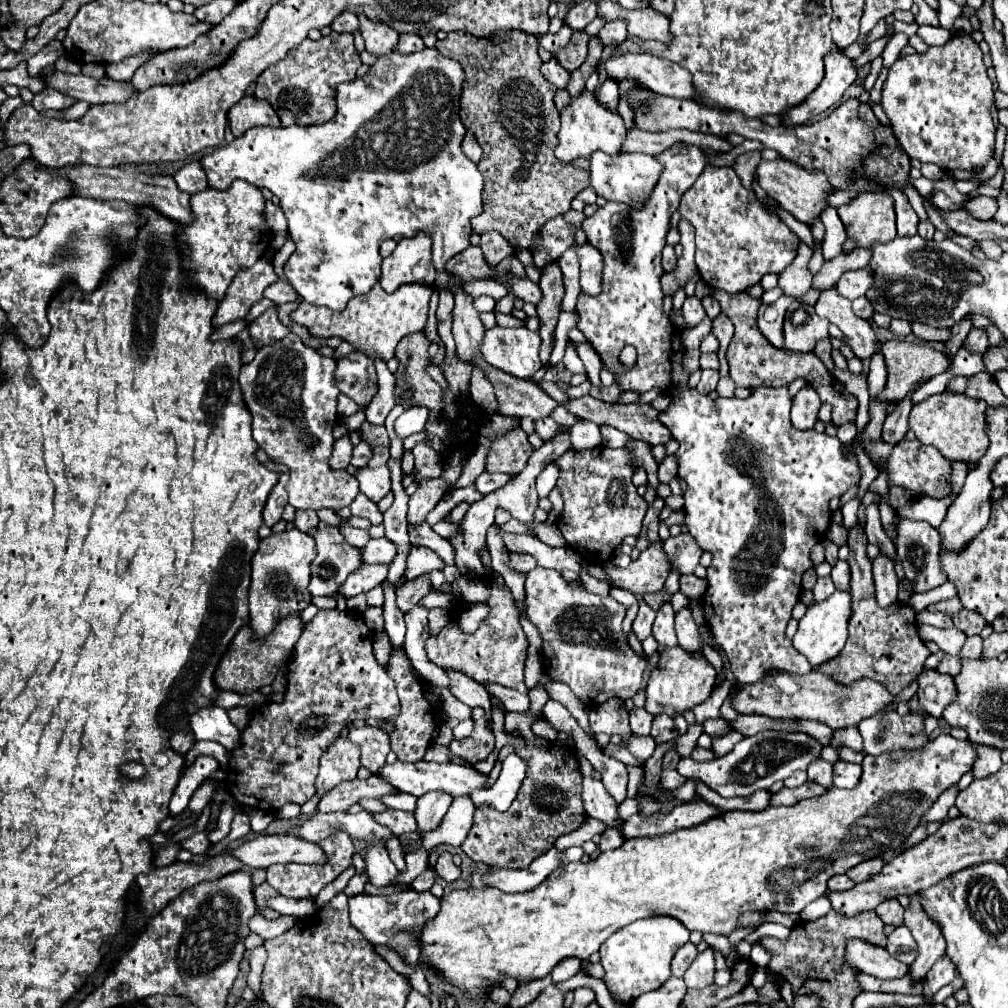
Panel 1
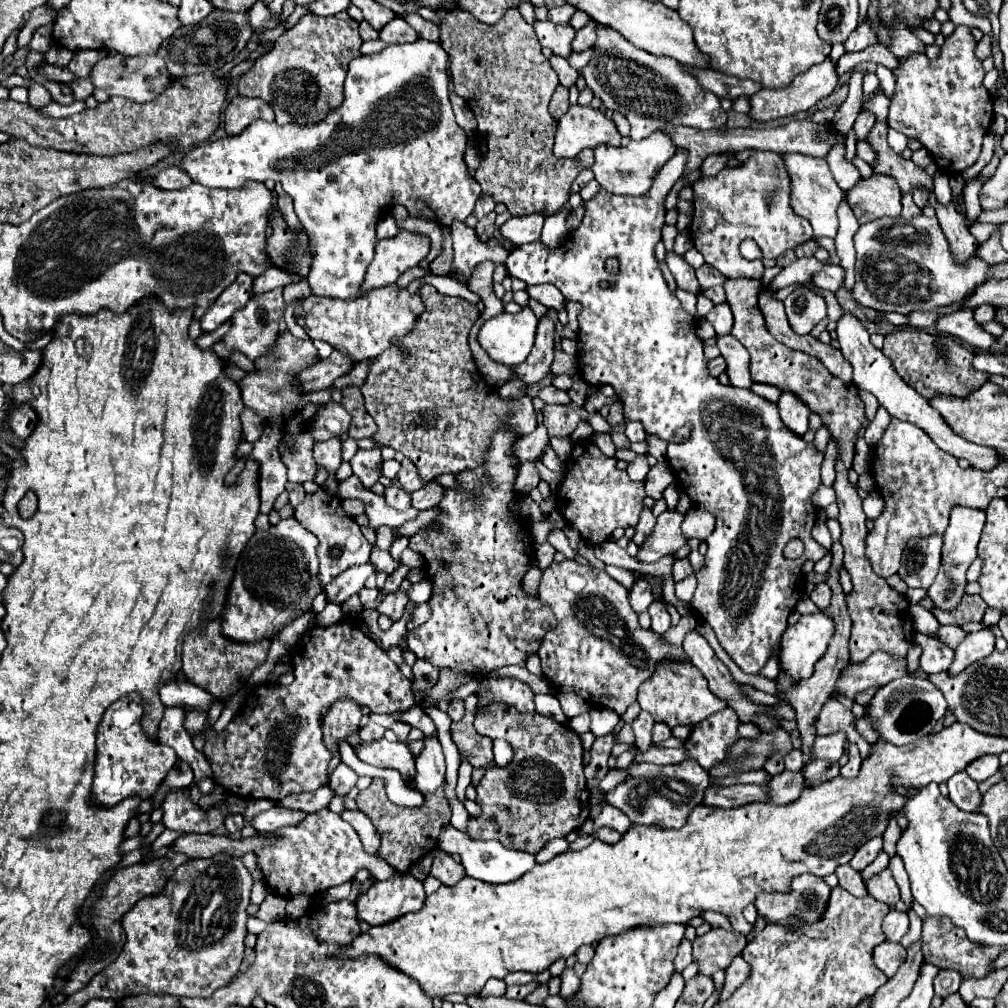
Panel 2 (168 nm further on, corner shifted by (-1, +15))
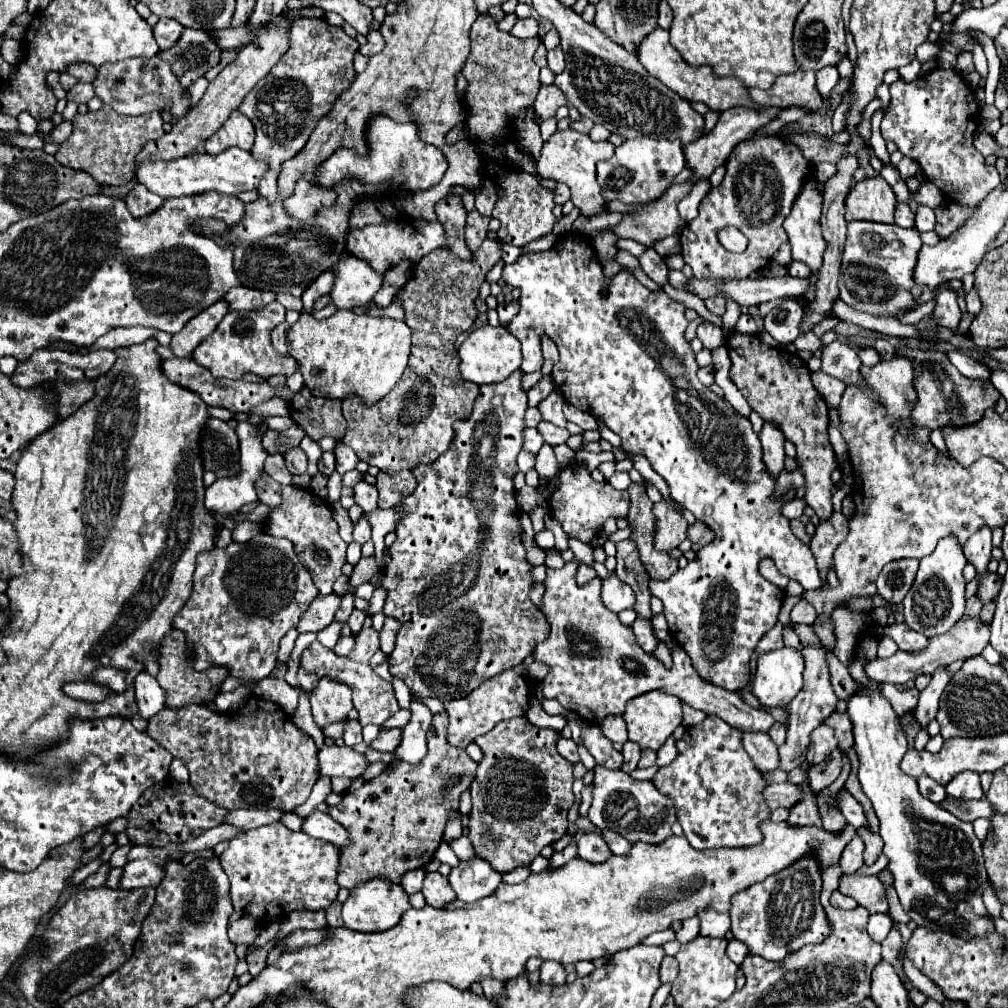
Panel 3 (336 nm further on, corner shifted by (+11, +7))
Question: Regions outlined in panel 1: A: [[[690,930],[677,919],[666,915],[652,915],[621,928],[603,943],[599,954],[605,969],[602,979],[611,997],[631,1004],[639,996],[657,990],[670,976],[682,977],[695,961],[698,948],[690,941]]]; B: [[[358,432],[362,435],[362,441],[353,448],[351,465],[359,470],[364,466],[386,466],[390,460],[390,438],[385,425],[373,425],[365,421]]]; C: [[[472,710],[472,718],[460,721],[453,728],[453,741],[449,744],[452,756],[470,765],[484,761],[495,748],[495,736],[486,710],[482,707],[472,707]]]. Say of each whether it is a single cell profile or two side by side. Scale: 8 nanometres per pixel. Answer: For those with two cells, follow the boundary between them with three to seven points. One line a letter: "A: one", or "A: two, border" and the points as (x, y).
A: two, border (690, 941), (683, 943), (672, 955), (669, 964), (672, 974)
B: two, border (362, 441), (366, 440), (373, 448), (372, 456), (367, 462), (368, 465)
C: two, border (472, 718), (474, 727), (471, 733), (460, 739), (453, 739)

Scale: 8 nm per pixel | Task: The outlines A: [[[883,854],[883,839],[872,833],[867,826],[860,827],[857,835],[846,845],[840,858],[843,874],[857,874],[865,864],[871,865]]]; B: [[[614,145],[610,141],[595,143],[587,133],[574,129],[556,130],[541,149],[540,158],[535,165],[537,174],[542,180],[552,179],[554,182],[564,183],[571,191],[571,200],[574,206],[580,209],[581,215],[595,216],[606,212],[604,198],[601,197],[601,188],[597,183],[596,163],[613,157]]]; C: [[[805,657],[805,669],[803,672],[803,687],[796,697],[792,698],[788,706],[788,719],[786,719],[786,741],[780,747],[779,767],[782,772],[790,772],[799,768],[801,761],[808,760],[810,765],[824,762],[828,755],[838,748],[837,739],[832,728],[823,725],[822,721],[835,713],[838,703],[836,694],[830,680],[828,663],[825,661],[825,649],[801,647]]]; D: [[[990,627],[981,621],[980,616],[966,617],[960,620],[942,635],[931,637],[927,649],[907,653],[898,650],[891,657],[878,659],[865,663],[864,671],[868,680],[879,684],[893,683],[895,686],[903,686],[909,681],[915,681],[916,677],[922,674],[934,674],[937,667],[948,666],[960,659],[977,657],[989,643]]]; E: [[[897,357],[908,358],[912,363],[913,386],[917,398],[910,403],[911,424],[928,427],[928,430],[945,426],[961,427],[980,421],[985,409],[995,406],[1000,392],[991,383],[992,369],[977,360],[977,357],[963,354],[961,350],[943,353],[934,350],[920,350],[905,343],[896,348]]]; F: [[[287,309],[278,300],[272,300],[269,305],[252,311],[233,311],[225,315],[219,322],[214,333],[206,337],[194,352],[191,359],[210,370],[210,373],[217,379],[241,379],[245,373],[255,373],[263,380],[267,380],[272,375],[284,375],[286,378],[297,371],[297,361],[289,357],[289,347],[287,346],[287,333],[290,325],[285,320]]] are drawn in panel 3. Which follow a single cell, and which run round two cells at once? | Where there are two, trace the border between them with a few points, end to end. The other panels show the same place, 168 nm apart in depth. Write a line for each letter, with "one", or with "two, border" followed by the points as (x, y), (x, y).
A: two, border (857, 833), (864, 845), (862, 858), (865, 863)
B: one
C: two, border (821, 724), (809, 735), (809, 741), (805, 750), (806, 759)
D: one
E: two, border (947, 353), (949, 362), (962, 375), (969, 379), (988, 380), (990, 382)
F: two, border (285, 320), (280, 322), (269, 333), (269, 341), (279, 352), (288, 356)

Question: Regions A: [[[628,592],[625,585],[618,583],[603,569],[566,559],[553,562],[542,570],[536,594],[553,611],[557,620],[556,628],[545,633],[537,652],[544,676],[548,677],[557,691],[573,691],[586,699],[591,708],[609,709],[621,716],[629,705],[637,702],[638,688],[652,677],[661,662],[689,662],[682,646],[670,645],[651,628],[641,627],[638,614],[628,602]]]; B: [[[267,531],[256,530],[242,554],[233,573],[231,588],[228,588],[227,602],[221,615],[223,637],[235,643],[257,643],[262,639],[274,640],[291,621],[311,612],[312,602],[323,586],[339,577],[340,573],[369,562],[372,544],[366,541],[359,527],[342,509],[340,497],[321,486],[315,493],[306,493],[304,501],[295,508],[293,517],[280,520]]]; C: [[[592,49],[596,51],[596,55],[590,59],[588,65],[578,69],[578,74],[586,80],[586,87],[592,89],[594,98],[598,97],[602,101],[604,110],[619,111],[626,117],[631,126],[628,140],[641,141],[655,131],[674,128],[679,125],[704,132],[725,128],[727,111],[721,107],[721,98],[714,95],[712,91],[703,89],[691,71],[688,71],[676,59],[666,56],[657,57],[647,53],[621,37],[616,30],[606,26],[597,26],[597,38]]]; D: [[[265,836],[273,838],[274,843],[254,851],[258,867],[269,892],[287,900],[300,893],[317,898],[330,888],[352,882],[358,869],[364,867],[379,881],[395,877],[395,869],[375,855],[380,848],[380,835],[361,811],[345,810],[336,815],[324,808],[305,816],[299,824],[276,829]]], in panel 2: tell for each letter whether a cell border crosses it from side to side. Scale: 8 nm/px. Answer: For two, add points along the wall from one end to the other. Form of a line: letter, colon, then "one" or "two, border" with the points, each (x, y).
A: one
B: two, border (294, 516), (317, 539), (317, 578), (322, 586)
C: one
D: two, border (339, 816), (355, 830), (363, 848), (368, 853), (374, 854)

